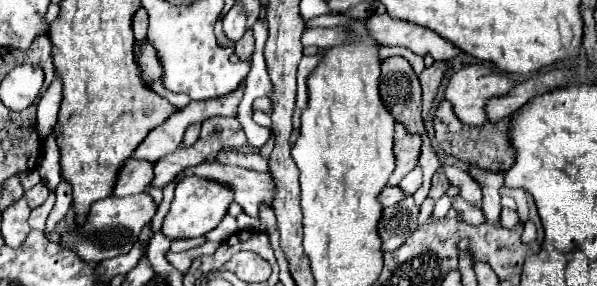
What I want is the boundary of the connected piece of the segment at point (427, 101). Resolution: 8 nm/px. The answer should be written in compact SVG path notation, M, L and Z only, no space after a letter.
M434 62L430 68L426 68L418 78L420 78L420 84L422 84L422 100L424 100L424 116L430 112L432 108L432 102L434 102L434 96L436 96L436 90L442 82L442 76L444 76L444 70L446 70L446 64L444 62Z

